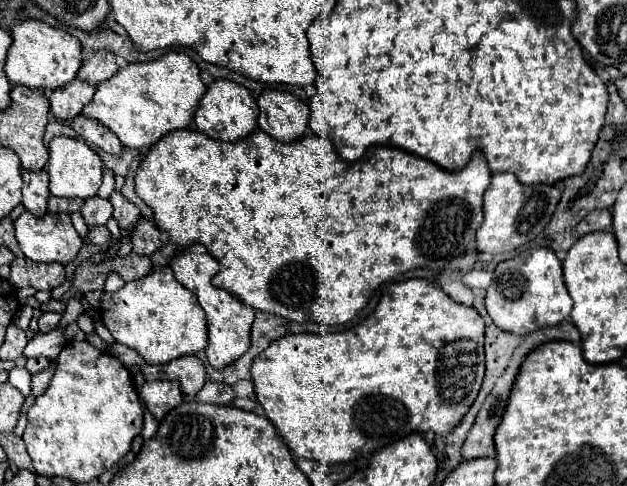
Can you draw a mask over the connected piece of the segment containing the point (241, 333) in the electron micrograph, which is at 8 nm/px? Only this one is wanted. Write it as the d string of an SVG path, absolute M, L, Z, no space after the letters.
M191 246L187 250L183 250L177 258L173 258L171 262L171 270L175 274L175 278L189 288L197 298L201 308L207 314L207 328L209 328L209 344L205 348L207 360L213 368L225 368L229 364L233 364L237 358L241 358L249 346L251 346L251 324L253 324L253 310L249 310L245 304L241 304L239 300L235 300L235 296L231 296L227 290L215 288L211 284L211 278L217 274L219 264L209 256L209 252L205 252L199 246Z

